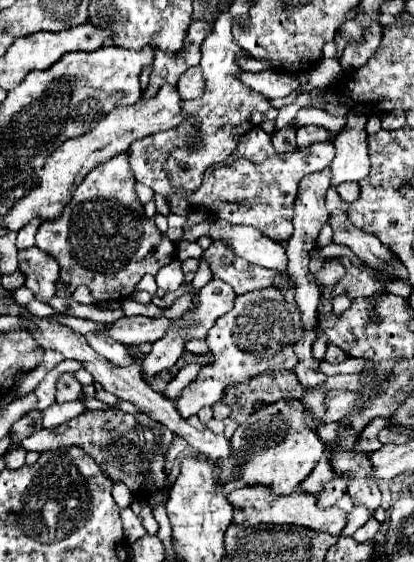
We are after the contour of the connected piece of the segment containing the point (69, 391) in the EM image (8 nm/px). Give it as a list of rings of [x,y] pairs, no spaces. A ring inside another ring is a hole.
[[[62,374],[56,384],[56,402],[68,402],[68,400],[78,400],[82,394],[82,384],[74,378],[74,374]]]

